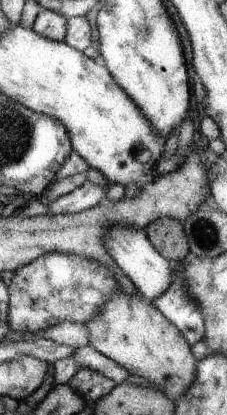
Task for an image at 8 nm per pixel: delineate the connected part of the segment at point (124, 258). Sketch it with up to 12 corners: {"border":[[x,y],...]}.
{"border":[[107,229],[103,245],[151,301],[170,288],[174,264],[144,229]]}

